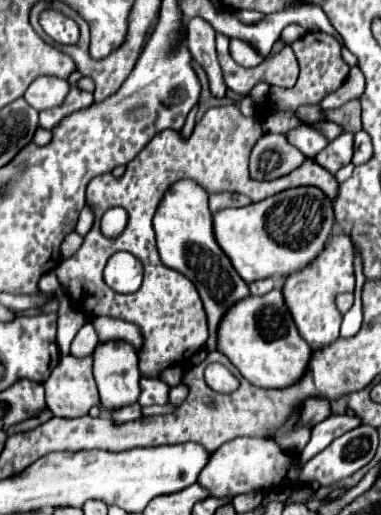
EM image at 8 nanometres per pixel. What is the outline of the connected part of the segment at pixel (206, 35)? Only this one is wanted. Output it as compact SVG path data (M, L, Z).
M194 17L188 21L188 49L192 53L192 59L208 73L212 93L224 97L226 83L214 49L214 29L208 21L202 21L202 17Z

